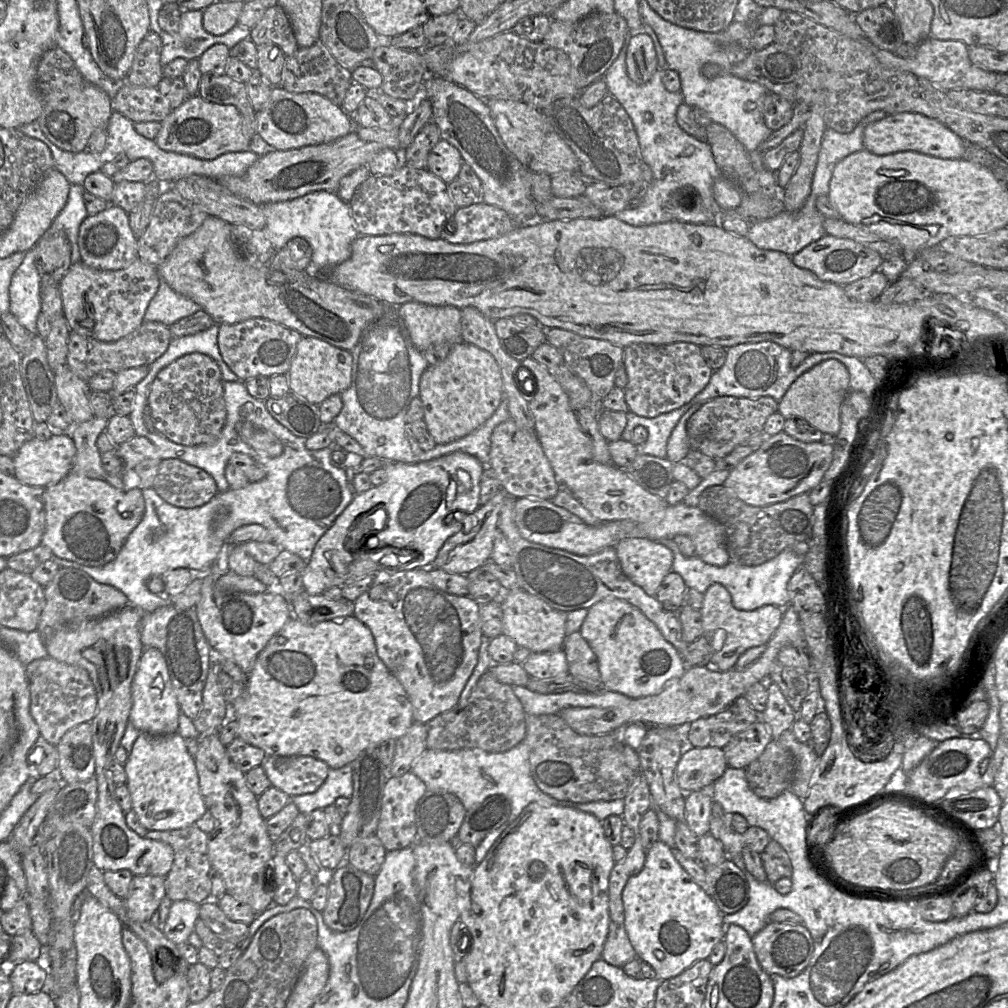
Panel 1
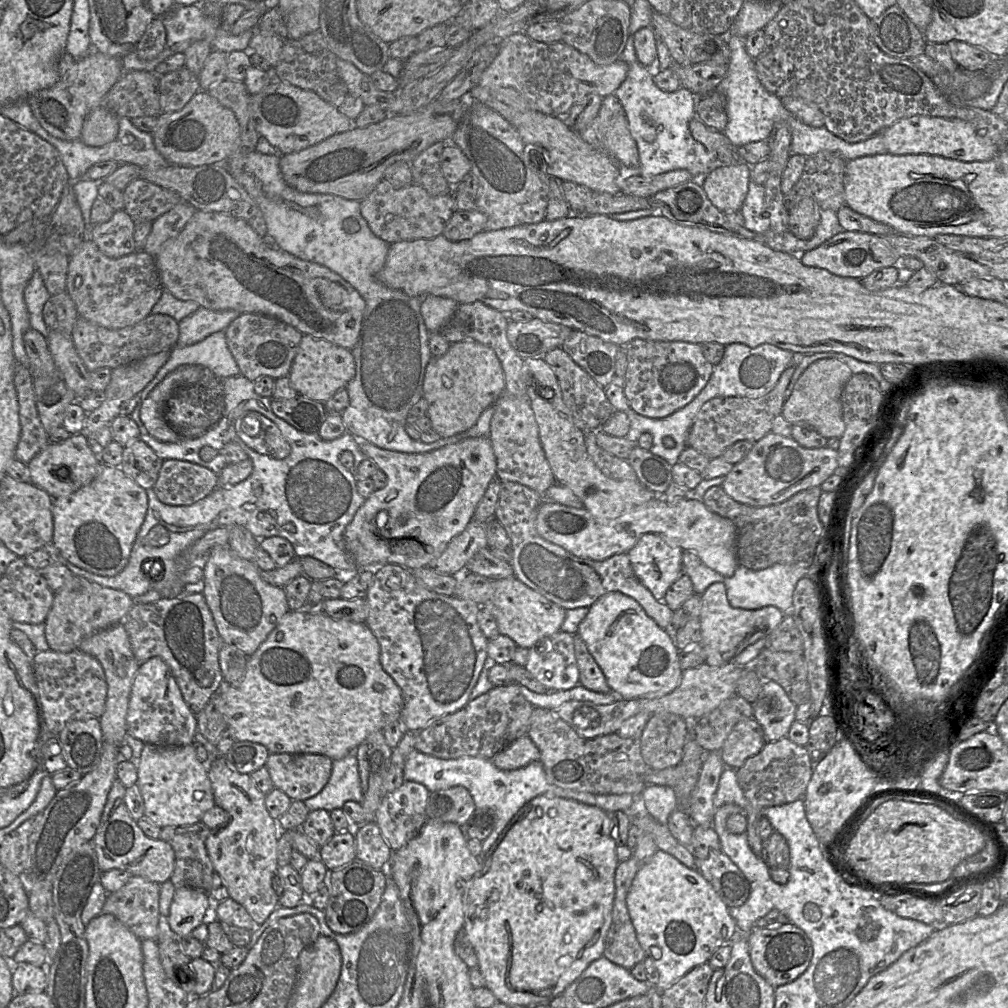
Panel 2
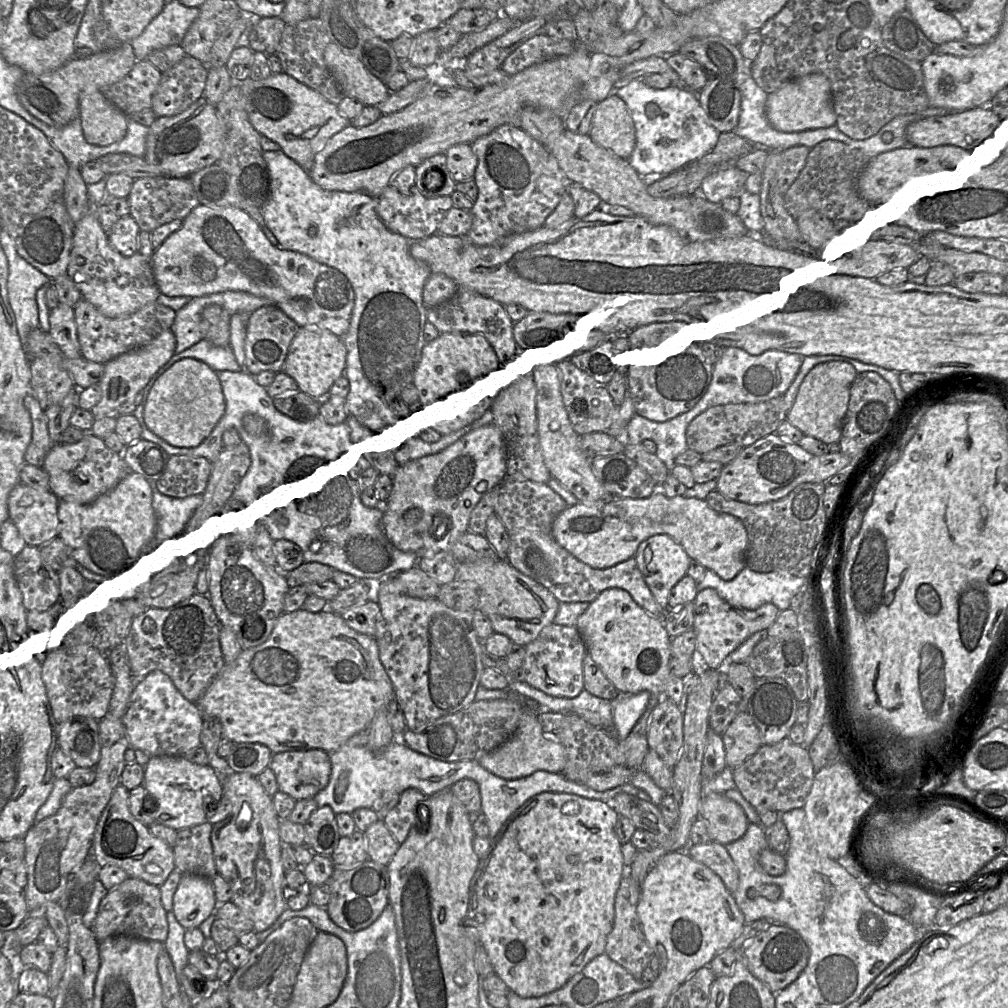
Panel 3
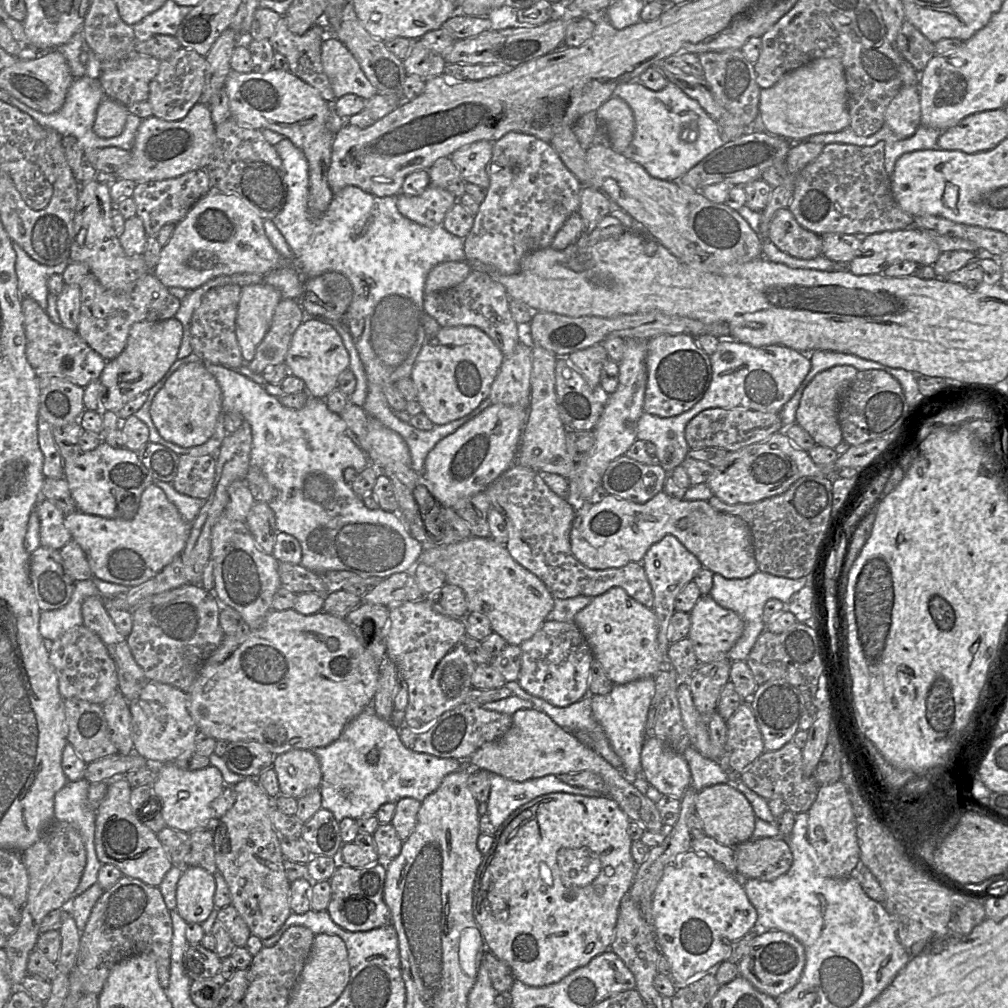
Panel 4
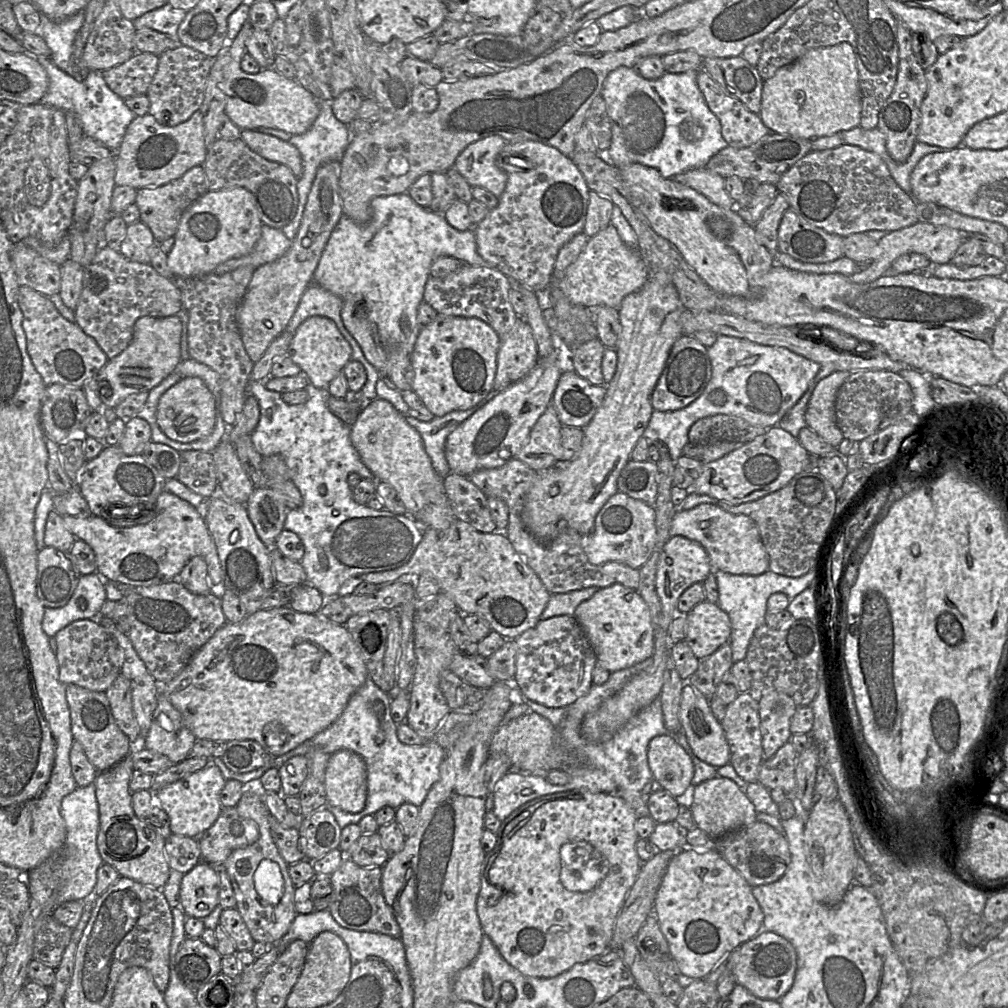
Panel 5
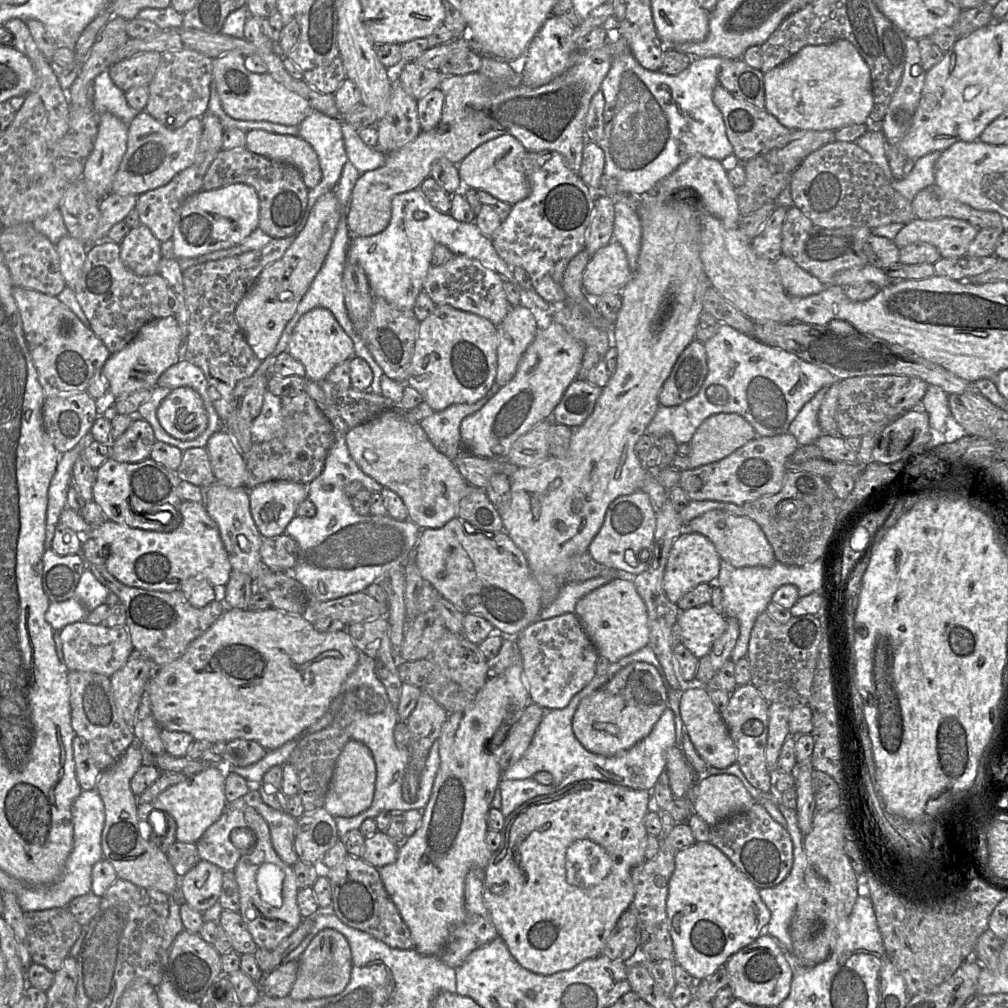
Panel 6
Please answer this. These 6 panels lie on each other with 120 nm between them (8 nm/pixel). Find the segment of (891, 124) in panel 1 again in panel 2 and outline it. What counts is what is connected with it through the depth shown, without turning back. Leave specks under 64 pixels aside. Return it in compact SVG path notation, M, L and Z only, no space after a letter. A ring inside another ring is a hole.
M913 115L901 118L883 130L884 144L889 154L930 154L964 162L988 161L998 148L989 139L977 133L974 126L957 118Z

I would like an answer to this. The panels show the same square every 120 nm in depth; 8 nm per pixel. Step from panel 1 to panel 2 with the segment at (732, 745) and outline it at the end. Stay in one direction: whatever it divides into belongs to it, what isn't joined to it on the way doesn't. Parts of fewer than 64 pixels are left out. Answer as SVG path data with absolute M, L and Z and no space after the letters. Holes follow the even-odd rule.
M754 718L744 719L733 727L727 737L720 751L721 759L725 767L738 770L765 744L762 726Z

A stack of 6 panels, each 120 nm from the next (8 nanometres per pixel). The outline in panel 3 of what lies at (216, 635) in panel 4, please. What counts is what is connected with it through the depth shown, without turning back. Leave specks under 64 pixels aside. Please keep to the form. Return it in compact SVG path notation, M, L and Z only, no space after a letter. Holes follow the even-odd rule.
M194 593L170 608L131 607L132 621L125 637L129 665L135 678L144 677L154 670L167 674L179 692L190 702L197 703L211 682L226 664L220 646L220 622L207 595Z

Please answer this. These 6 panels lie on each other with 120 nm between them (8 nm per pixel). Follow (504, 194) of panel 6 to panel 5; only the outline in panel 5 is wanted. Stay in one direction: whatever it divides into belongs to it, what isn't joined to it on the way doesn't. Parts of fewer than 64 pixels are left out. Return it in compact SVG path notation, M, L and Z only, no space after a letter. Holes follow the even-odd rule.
M496 135L471 143L457 156L454 168L472 187L482 187L498 198L505 190L507 175L498 166L497 157L506 143L502 137Z

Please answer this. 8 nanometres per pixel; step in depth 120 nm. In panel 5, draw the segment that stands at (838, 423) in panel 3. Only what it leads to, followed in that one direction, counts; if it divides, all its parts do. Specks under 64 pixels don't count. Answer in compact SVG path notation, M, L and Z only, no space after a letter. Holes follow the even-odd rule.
M834 371L815 387L805 411L806 427L837 448L843 434L837 426L835 402L840 386L850 376L847 371Z

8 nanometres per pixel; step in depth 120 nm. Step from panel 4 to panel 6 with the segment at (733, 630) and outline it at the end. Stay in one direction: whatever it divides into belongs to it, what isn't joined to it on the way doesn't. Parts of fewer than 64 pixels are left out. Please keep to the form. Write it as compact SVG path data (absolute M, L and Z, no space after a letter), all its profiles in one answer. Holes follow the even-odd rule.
M704 604L681 611L677 623L681 627L683 645L697 658L707 655L727 628L727 618L713 606Z

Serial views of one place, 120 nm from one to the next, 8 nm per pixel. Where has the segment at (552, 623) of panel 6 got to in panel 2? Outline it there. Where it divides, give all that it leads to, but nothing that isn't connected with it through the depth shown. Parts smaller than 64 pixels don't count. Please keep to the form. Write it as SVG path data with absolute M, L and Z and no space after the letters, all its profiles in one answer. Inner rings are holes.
M558 631L528 651L524 668L550 691L569 690L579 684L574 636Z

